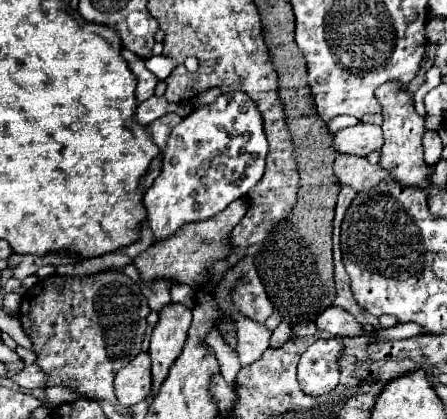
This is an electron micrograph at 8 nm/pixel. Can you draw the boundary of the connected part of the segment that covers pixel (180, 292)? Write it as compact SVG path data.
M172 284L170 294L172 294L174 302L180 302L180 304L184 304L188 308L194 306L194 288L190 288L186 284Z

